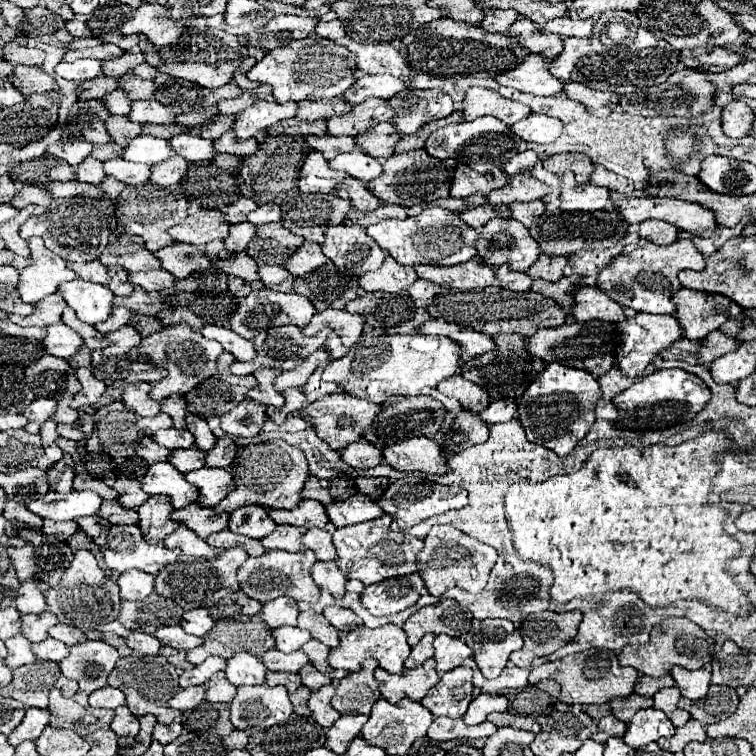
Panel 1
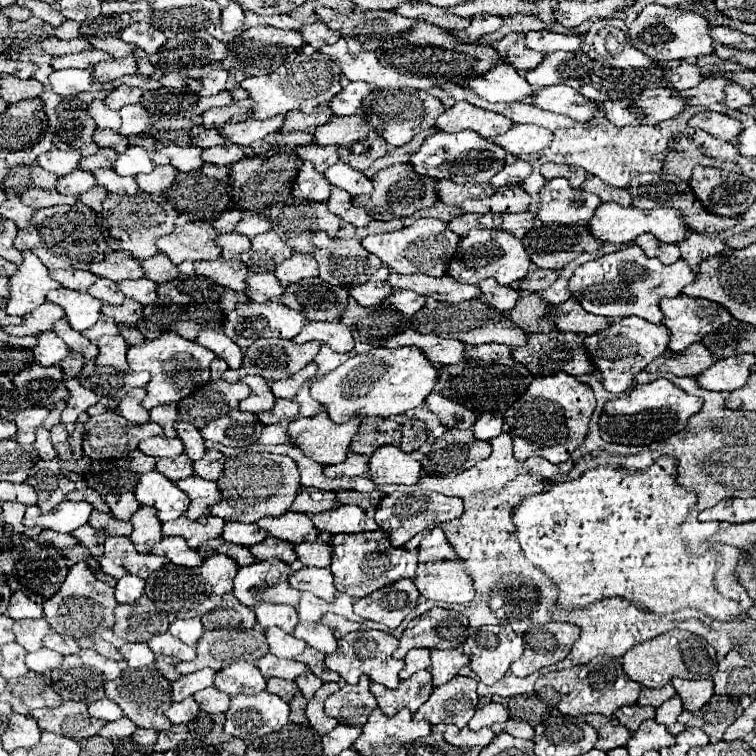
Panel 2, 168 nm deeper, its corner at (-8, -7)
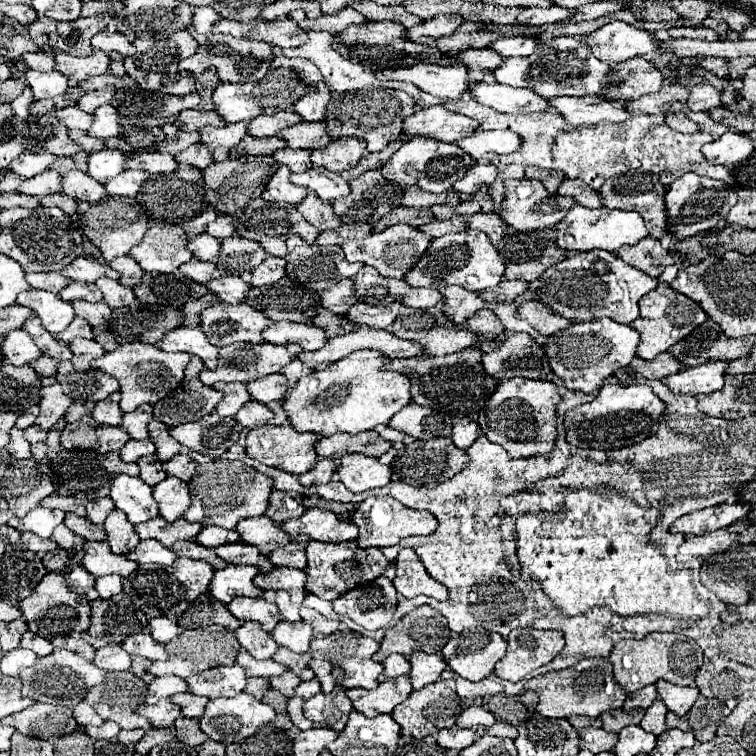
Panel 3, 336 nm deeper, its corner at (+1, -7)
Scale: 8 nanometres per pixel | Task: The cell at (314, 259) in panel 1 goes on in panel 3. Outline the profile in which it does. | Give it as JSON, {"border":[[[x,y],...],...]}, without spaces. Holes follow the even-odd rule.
{"border":[[[265,258],[259,268],[251,270],[251,284],[261,288],[261,286],[271,286],[279,282],[285,276],[285,260],[283,258]]]}

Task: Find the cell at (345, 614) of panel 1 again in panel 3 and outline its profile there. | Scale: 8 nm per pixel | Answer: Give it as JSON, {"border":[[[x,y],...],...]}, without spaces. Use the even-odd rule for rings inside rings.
{"border":[[[303,606],[299,610],[299,614],[301,614],[301,620],[305,620],[305,622],[309,622],[313,626],[313,636],[315,638],[323,638],[323,636],[333,634],[337,630],[337,624],[339,624],[337,620],[329,620],[329,618],[321,616],[319,612],[311,610],[311,608],[305,608]]]}

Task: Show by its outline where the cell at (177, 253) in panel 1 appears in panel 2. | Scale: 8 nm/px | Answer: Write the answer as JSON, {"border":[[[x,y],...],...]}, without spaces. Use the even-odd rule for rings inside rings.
{"border":[[[156,254],[156,256],[148,258],[148,260],[144,260],[142,264],[144,264],[144,270],[146,270],[146,278],[150,278],[150,280],[154,280],[158,284],[176,280],[180,276],[178,264],[168,260],[166,254]]]}

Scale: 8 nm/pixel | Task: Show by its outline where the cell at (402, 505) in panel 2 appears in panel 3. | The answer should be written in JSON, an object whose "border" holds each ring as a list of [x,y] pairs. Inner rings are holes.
{"border":[[[377,496],[377,498],[363,500],[357,506],[357,510],[353,512],[353,520],[351,522],[359,528],[359,538],[357,538],[357,546],[359,548],[395,546],[407,536],[427,536],[427,534],[431,534],[437,528],[437,520],[429,512],[403,508],[403,504],[399,504],[397,500],[393,500],[389,496]]]}

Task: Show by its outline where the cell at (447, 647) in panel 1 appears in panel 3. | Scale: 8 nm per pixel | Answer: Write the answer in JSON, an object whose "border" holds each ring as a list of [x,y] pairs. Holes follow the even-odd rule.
{"border":[[[413,652],[409,656],[409,664],[411,664],[411,686],[413,690],[421,690],[423,686],[435,682],[441,672],[445,670],[443,658],[441,654],[425,654],[425,652]]]}

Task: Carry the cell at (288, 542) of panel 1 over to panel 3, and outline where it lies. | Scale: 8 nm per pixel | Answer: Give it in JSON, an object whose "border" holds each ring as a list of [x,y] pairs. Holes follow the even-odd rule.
{"border":[[[223,544],[215,548],[215,554],[223,558],[227,564],[249,564],[257,566],[259,572],[271,572],[271,564],[267,564],[267,556],[263,556],[255,546],[249,544]]]}

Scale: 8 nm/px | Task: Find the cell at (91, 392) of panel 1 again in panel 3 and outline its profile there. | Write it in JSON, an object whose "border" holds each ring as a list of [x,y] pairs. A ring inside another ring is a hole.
{"border":[[[53,384],[53,386],[45,386],[39,390],[39,416],[35,420],[35,426],[43,428],[43,430],[49,430],[57,424],[59,418],[63,418],[65,410],[71,406],[71,398],[67,398],[61,390],[59,384]]]}

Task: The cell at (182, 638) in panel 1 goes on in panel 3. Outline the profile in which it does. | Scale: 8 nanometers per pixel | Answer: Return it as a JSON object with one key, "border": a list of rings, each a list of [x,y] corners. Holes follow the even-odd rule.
{"border":[[[133,634],[127,640],[121,642],[121,648],[129,654],[137,654],[149,660],[165,660],[167,652],[161,644],[155,644],[155,640],[151,640],[151,636],[147,634]]]}

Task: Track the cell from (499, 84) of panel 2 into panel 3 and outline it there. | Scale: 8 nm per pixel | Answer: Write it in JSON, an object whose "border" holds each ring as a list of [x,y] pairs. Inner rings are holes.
{"border":[[[419,62],[405,68],[385,68],[377,72],[377,78],[409,82],[419,90],[439,98],[459,98],[463,92],[467,92],[467,68],[463,66],[439,66]]]}

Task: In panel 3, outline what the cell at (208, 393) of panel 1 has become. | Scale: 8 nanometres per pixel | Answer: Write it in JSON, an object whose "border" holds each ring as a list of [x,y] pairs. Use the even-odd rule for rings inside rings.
{"border":[[[191,356],[183,382],[169,396],[153,404],[153,416],[159,422],[167,426],[179,426],[185,422],[195,422],[215,410],[219,392],[199,380],[201,370],[203,362],[197,356]]]}

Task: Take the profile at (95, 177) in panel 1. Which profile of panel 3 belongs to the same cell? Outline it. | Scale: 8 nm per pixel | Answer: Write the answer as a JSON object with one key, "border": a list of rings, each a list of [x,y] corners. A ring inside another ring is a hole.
{"border":[[[43,170],[41,174],[27,178],[19,184],[19,192],[21,194],[29,194],[29,196],[43,196],[43,194],[55,194],[59,192],[59,182],[61,182],[61,174],[55,170]]]}

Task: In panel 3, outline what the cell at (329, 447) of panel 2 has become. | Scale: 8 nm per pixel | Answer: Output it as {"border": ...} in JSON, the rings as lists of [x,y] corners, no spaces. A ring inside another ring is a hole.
{"border":[[[259,426],[251,428],[245,440],[245,452],[249,458],[259,460],[261,464],[281,468],[283,472],[289,474],[303,474],[311,470],[311,464],[315,464],[317,454],[315,454],[315,442],[319,436],[311,436],[311,432],[295,432],[289,426]]]}

